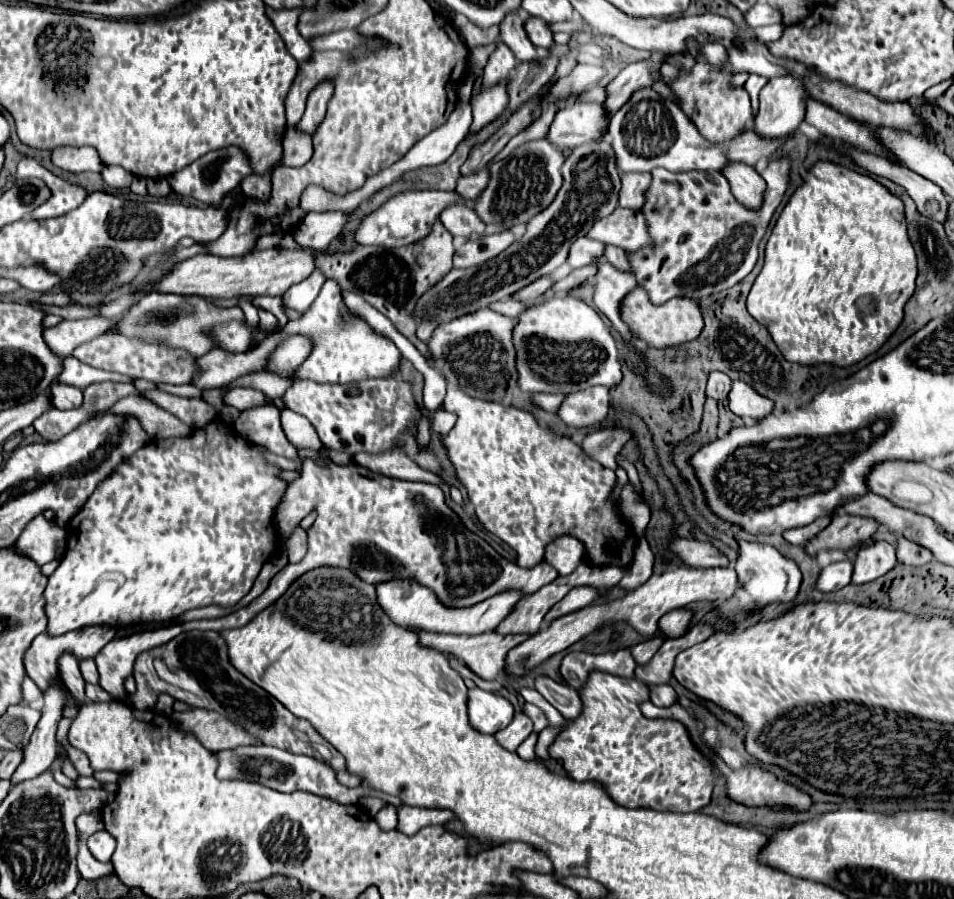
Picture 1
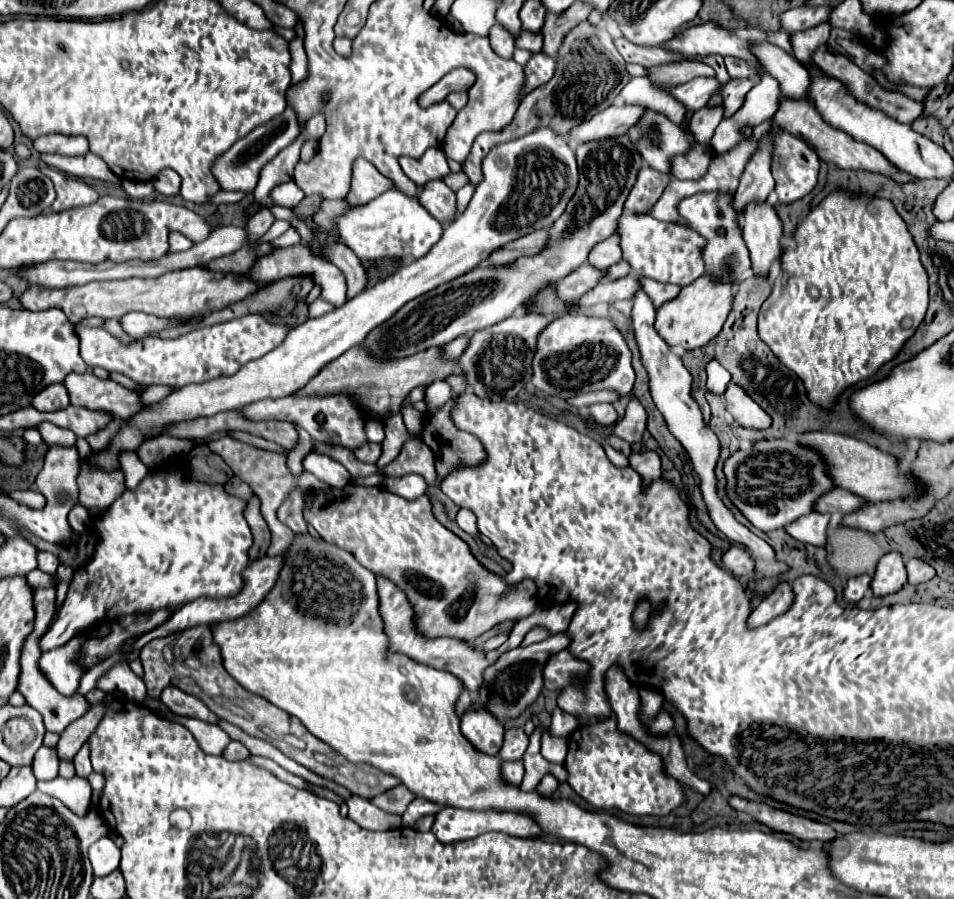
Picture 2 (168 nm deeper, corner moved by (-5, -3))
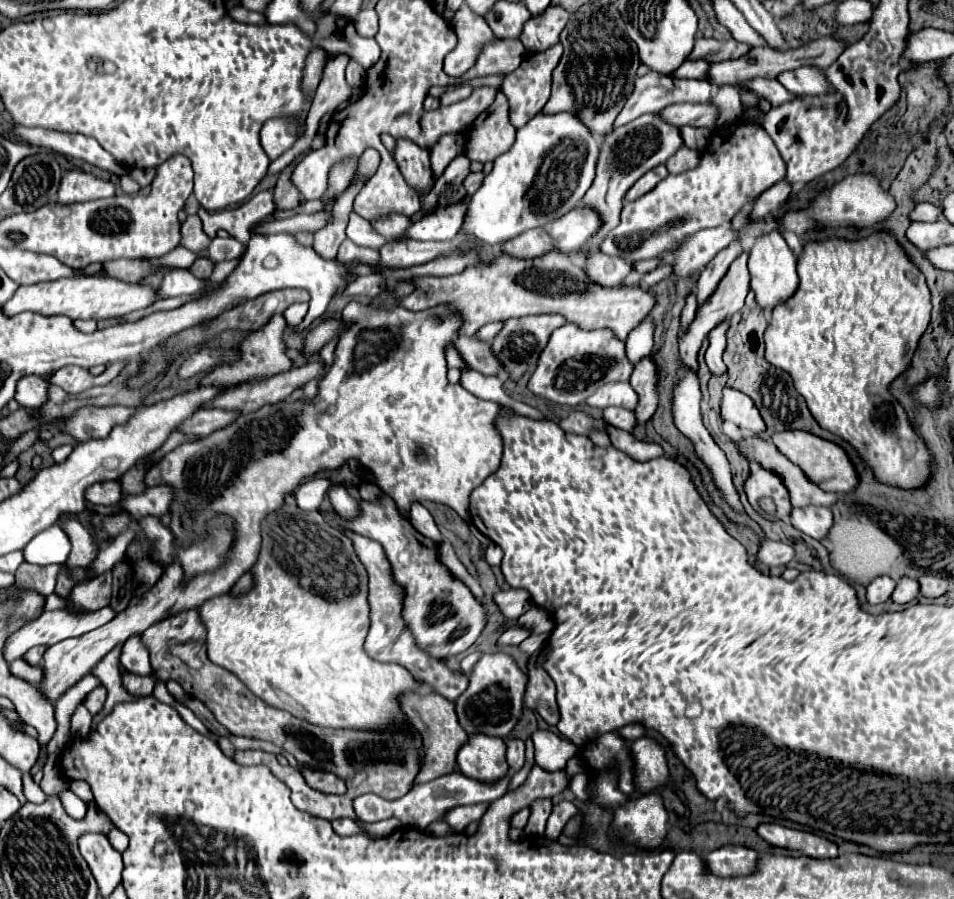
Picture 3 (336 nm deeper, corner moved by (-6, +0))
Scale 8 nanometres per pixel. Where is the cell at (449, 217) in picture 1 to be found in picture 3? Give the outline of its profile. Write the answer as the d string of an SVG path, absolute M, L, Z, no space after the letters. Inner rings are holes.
M402 138L402 140L396 140L396 148L392 156L402 176L414 190L418 190L420 194L430 190L430 186L434 184L434 178L430 176L430 158L426 148L420 148L418 144L410 144L410 140Z

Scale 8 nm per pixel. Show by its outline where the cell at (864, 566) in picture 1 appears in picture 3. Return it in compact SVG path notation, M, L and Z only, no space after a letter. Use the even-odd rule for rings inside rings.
M900 580L896 590L892 592L892 600L898 604L908 604L918 596L918 582L916 580Z

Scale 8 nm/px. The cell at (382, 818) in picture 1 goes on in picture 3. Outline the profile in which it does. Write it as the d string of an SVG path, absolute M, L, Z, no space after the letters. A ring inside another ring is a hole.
M418 688L416 692L406 692L402 696L398 696L400 702L400 710L406 714L408 722L420 732L422 742L424 742L424 764L416 776L416 784L422 782L430 782L438 776L446 776L450 772L456 770L456 754L458 750L466 744L468 736L462 730L462 726L458 724L456 712L454 712L454 702L436 696L434 692L426 690L426 688Z

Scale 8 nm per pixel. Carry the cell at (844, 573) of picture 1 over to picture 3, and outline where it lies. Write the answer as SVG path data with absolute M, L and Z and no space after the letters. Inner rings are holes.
M880 576L876 580L872 580L866 588L866 598L870 604L880 604L880 602L888 602L892 592L896 588L896 582L888 576Z

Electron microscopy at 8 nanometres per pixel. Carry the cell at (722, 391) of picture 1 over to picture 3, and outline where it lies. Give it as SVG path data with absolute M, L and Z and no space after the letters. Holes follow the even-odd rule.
M720 322L710 334L710 346L706 350L706 364L710 368L712 374L722 374L726 372L726 366L722 362L722 354L724 354L724 348L726 348L726 332L728 332L728 322Z

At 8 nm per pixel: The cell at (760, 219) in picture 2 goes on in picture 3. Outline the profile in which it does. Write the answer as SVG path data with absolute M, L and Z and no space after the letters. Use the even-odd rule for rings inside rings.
M770 232L756 240L750 250L750 276L752 276L752 292L756 296L758 306L766 312L780 304L784 304L798 290L798 274L796 274L796 258L784 238L778 232Z

